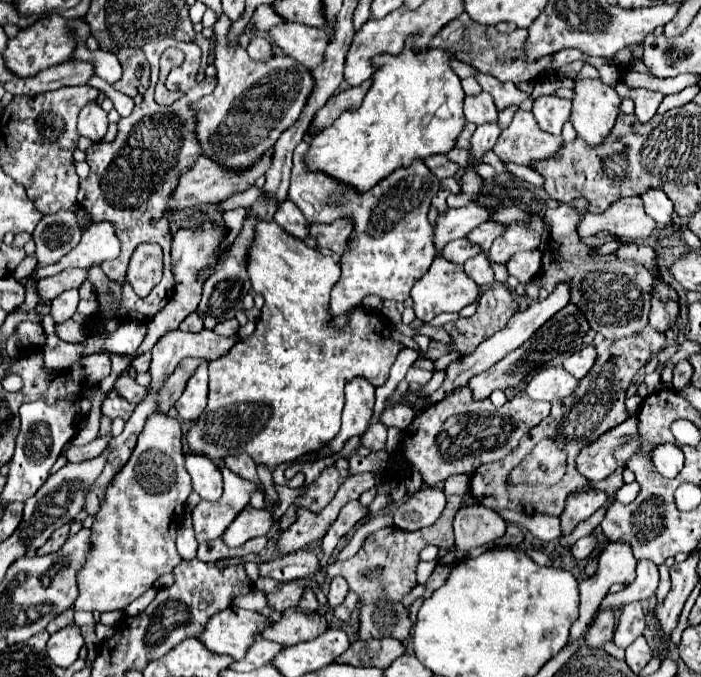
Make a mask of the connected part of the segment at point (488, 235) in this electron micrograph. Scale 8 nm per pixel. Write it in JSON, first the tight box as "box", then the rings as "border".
{"box":[466,222,504,252],"border":[[[484,222],[478,228],[474,228],[472,232],[468,232],[466,234],[466,240],[470,244],[478,246],[480,252],[488,252],[490,250],[490,244],[494,242],[494,238],[498,234],[502,234],[502,230],[504,230],[504,226],[498,224],[498,222]]]}

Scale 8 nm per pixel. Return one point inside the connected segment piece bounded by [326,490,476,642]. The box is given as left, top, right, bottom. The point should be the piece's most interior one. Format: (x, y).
(384, 569)

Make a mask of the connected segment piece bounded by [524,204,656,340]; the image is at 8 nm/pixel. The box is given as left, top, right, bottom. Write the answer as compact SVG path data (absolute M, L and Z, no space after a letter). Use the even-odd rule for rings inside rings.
M560 204L558 208L550 210L546 208L546 216L544 220L552 224L552 234L550 240L542 252L542 266L538 270L538 274L524 284L528 298L538 298L540 286L546 288L548 292L552 292L560 282L566 282L570 286L570 302L586 316L590 328L594 332L600 332L602 336L606 336L608 340L618 340L626 334L636 334L638 330L642 330L642 326L648 324L648 312L650 312L650 298L652 298L652 290L654 290L654 272L650 272L648 268L644 268L640 262L636 260L622 260L616 254L598 254L596 246L588 246L584 244L578 236L576 236L576 225L580 215L570 204Z

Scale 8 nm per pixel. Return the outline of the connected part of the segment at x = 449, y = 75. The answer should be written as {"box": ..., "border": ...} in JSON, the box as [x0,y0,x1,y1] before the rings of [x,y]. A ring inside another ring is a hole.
{"box":[304,46,466,194],"border":[[[406,46],[406,50],[398,56],[384,54],[374,58],[376,68],[380,70],[374,72],[374,84],[362,106],[358,110],[348,110],[332,126],[314,132],[310,148],[304,154],[306,168],[310,172],[324,172],[326,176],[362,194],[396,168],[408,168],[414,160],[424,160],[432,154],[448,154],[456,146],[456,140],[466,126],[466,118],[462,114],[464,90],[460,86],[460,78],[448,66],[450,58],[452,54],[442,54],[442,50],[416,52],[410,50],[410,46]]]}

